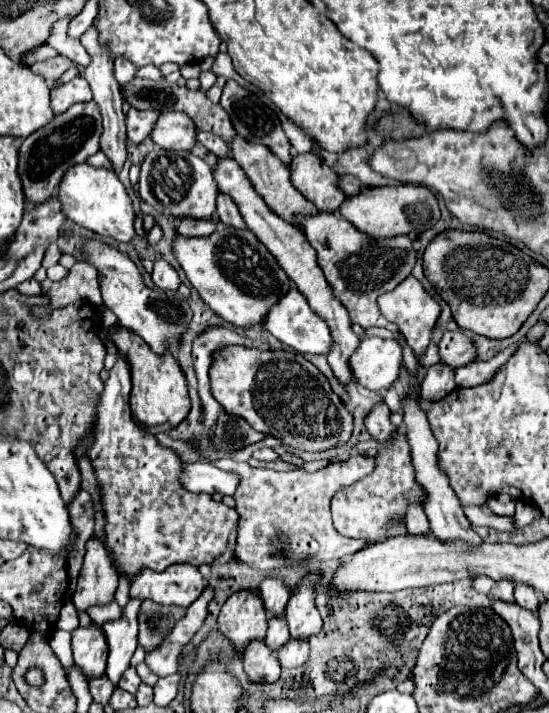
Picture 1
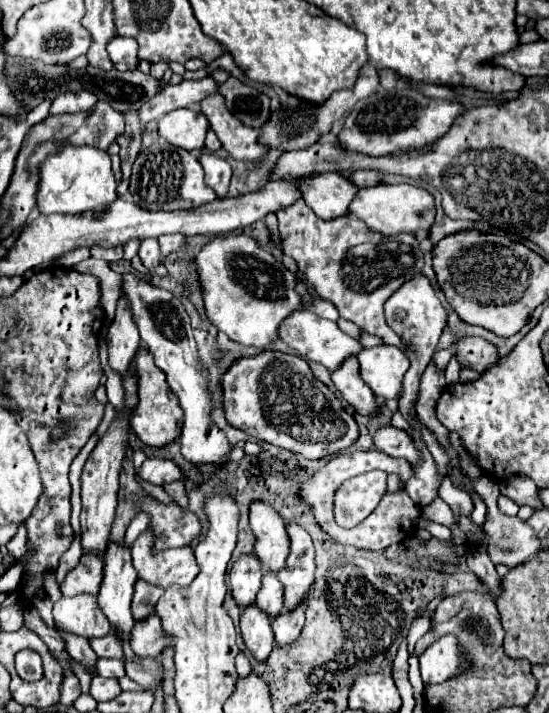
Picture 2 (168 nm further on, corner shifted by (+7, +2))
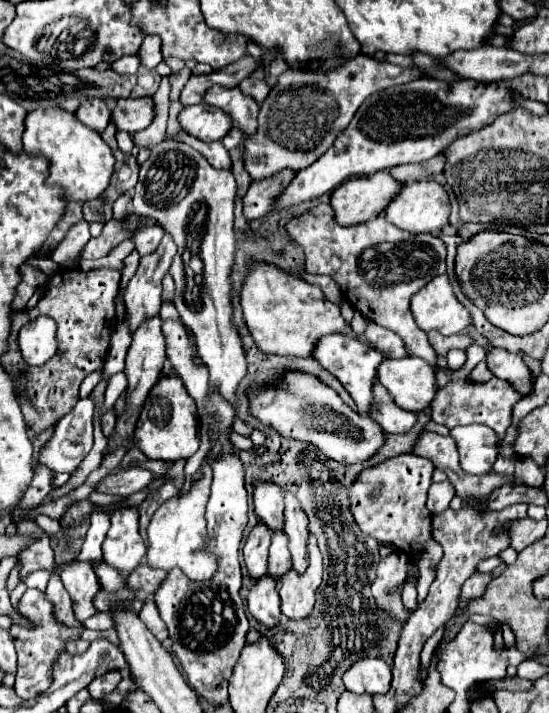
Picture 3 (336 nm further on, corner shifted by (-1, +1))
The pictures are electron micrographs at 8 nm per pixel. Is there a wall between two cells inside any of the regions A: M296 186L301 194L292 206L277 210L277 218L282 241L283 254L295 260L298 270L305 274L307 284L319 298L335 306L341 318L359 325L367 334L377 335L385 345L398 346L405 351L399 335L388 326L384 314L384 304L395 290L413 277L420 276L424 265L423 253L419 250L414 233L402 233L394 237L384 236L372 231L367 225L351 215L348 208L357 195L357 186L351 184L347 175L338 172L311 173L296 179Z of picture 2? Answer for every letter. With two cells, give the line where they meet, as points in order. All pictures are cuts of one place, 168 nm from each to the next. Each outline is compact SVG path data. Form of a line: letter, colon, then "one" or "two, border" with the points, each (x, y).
A: two, border (300, 198), (321, 218), (331, 219), (338, 215), (347, 215)

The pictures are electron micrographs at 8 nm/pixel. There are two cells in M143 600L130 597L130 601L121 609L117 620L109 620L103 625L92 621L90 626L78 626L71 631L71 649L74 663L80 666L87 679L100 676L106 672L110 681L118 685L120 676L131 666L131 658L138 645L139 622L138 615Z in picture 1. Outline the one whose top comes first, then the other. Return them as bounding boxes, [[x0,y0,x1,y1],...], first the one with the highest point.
[[102,597,143,685],[71,621,109,679]]

